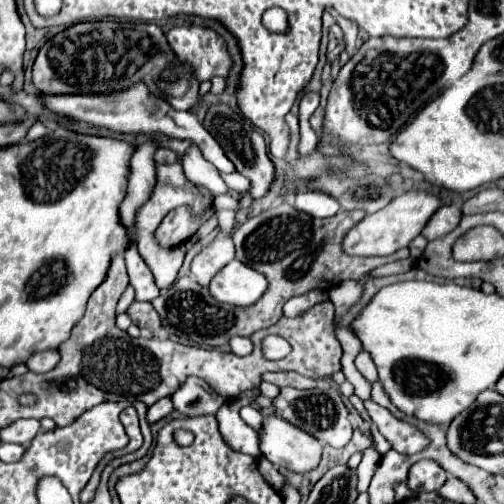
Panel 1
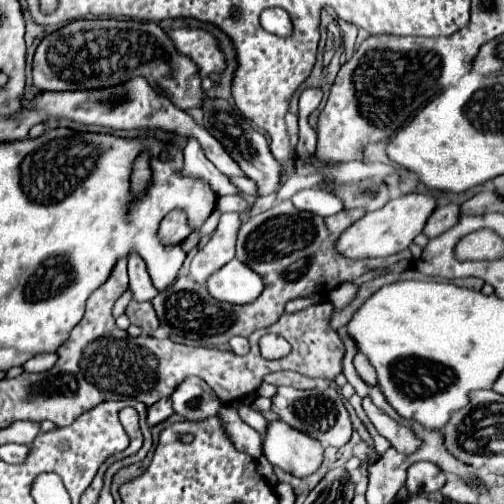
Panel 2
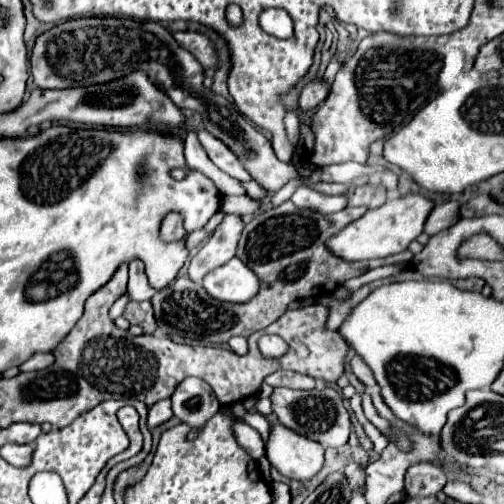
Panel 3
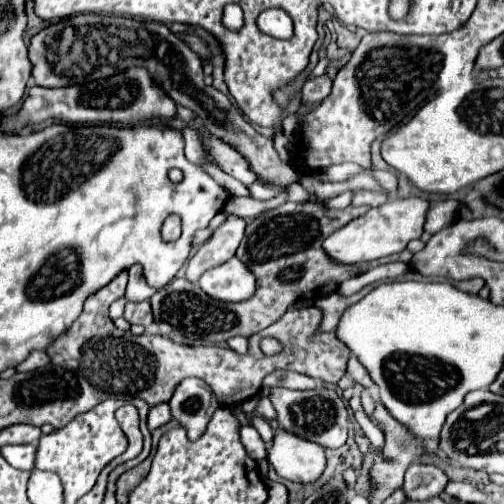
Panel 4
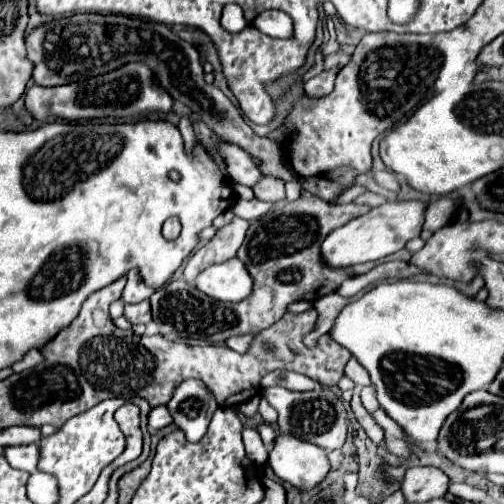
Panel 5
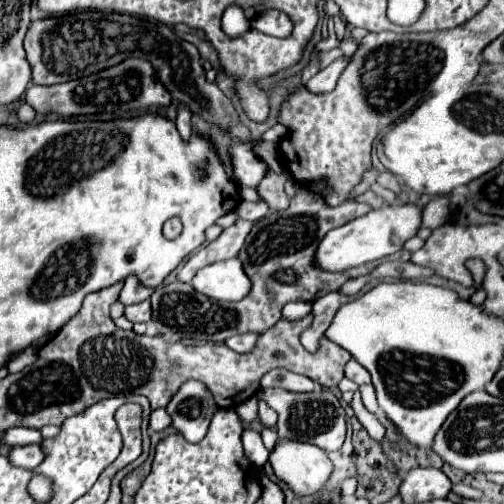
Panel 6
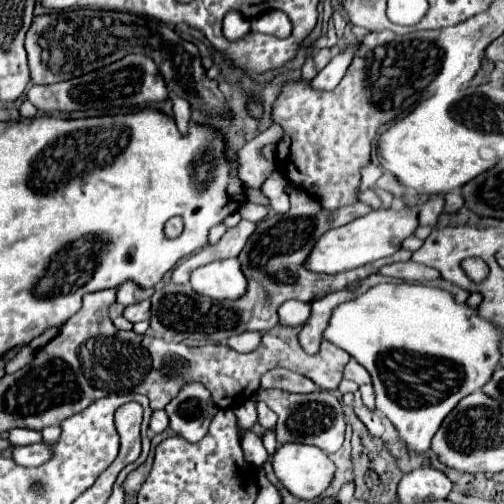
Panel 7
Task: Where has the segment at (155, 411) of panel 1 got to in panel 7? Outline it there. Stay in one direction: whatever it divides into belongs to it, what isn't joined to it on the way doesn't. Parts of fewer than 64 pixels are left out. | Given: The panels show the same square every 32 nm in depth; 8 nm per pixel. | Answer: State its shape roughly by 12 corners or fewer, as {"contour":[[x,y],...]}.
{"contour":[[164,410],[152,412],[150,434],[160,434],[168,428]]}

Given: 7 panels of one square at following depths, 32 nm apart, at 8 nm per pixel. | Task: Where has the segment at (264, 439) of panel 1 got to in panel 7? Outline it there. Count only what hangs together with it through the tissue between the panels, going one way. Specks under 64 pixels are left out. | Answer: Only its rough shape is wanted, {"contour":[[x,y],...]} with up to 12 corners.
{"contour":[[308,444],[278,446],[278,480],[304,500],[334,476],[332,460]]}

